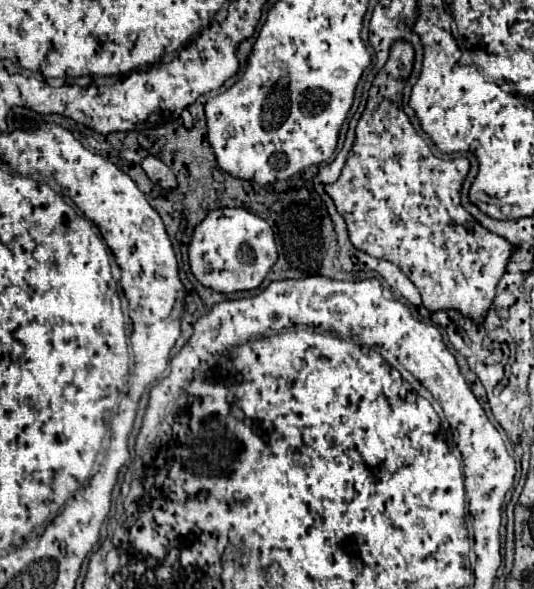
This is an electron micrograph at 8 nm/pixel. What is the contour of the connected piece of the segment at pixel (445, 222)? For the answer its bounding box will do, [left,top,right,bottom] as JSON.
[326,40,516,322]

